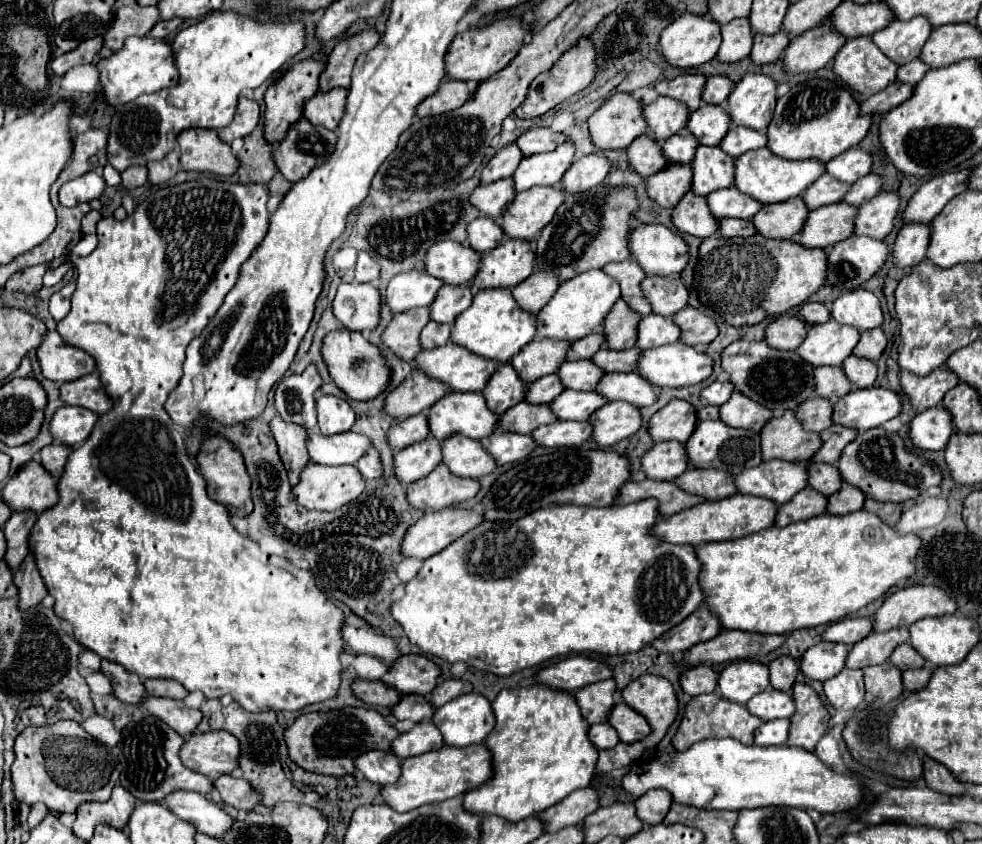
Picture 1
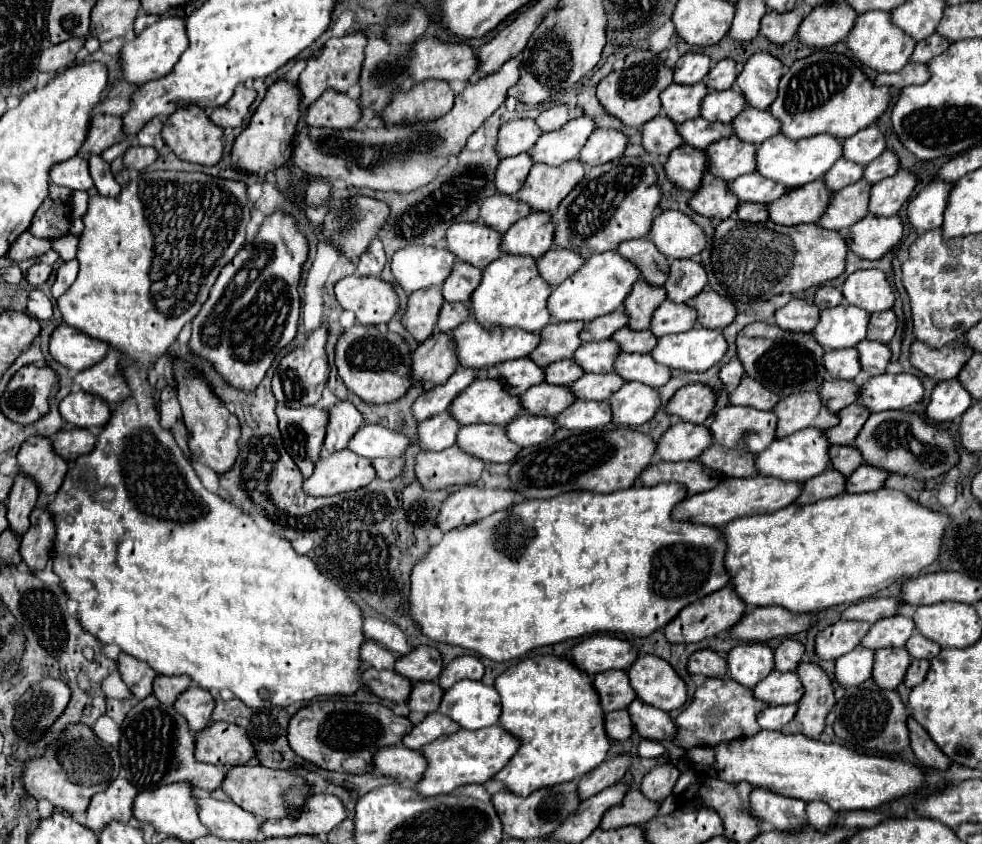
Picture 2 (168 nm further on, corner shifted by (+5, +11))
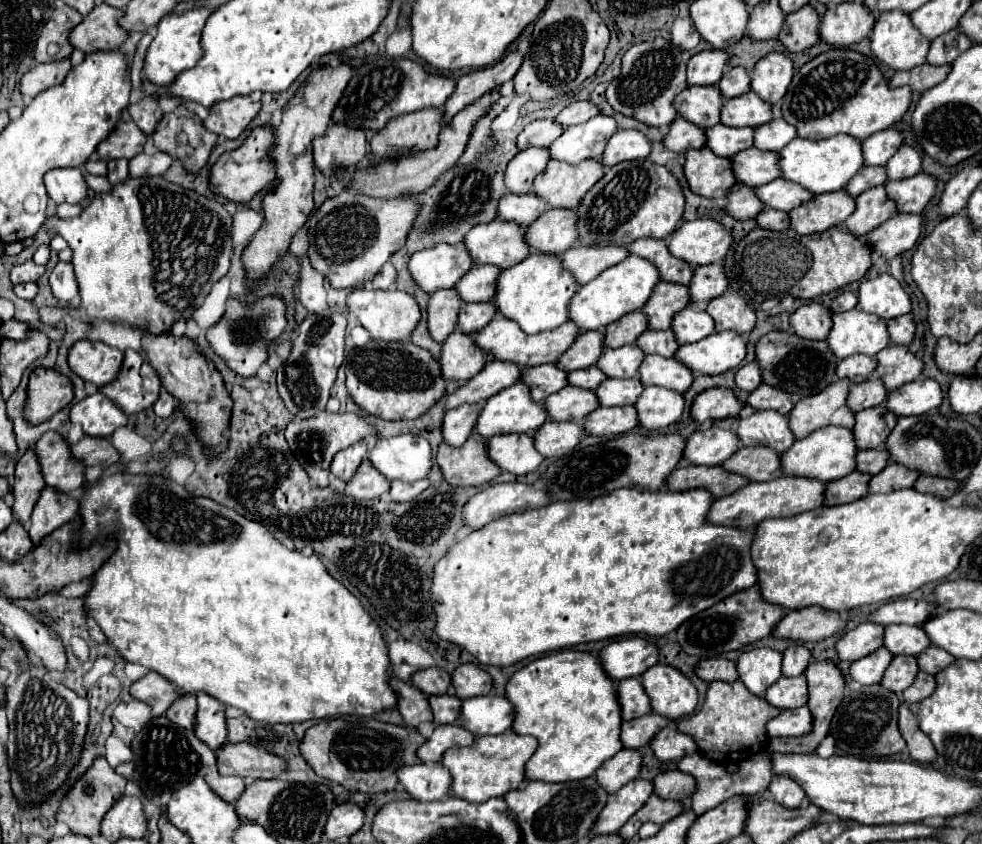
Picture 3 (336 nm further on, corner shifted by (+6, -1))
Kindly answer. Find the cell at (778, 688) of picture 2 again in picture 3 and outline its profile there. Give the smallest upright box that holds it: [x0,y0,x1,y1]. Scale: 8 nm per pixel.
[764,675,808,711]

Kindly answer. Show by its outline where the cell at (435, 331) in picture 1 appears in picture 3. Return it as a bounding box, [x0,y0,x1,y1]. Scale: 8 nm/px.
[458,303,494,333]

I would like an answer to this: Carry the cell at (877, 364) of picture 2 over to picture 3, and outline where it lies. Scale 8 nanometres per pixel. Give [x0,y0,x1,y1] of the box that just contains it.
[874,345,922,389]

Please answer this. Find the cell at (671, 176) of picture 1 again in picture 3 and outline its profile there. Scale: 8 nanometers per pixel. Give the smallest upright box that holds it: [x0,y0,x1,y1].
[684,149,734,199]

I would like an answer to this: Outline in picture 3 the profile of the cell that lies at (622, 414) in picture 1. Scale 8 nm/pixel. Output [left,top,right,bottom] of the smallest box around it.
[634,387,684,431]

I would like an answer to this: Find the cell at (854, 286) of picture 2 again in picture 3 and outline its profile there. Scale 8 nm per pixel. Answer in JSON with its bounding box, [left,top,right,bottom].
[858,275,910,319]

